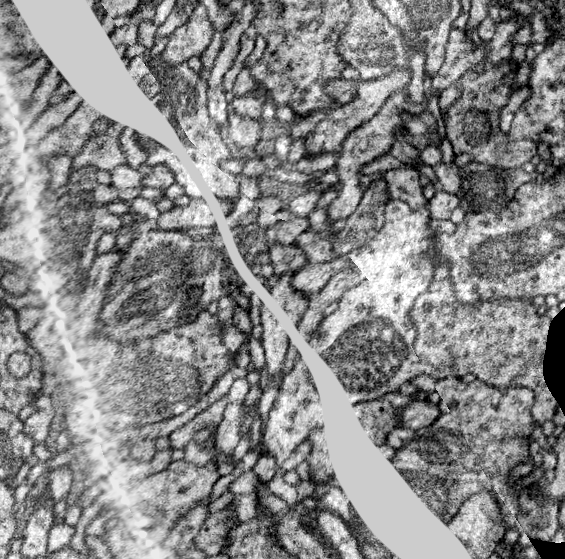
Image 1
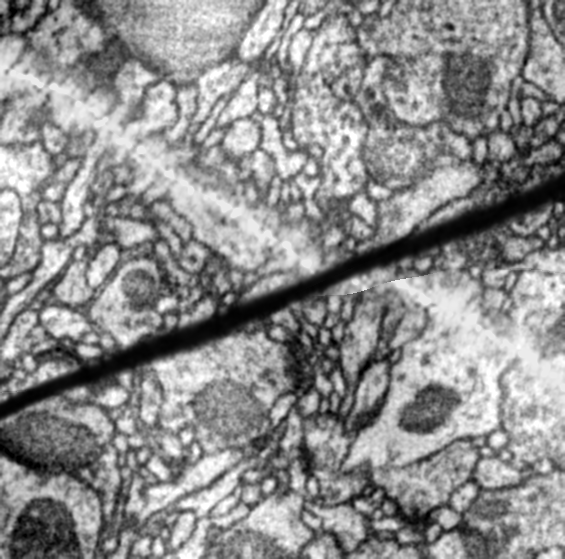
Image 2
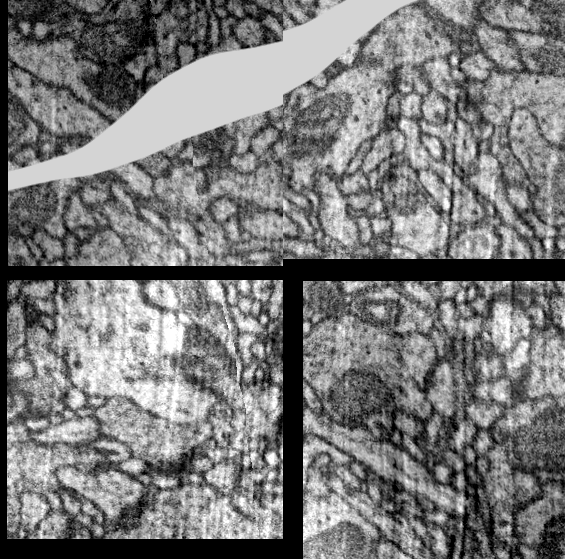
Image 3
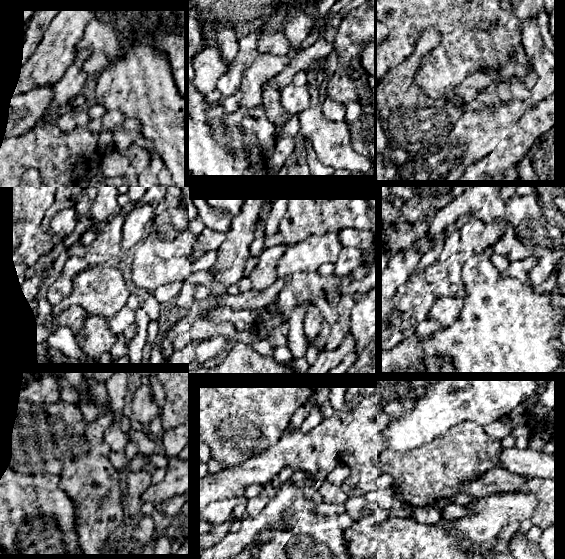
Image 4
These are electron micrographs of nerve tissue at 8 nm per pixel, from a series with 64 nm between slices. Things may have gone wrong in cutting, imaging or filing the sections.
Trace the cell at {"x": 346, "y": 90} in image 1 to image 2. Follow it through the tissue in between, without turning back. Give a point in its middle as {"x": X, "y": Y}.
{"x": 362, "y": 206}

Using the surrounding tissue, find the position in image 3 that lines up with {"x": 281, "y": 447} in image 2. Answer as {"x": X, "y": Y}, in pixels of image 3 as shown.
{"x": 311, "y": 437}

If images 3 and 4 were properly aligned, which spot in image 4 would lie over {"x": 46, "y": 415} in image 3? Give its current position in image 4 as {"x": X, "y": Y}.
{"x": 538, "y": 441}

